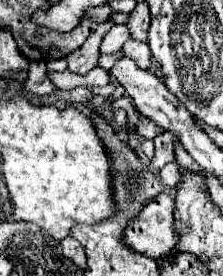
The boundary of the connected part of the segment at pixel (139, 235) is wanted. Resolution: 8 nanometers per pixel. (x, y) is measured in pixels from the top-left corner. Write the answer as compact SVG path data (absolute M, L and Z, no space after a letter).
M161 192L151 200L123 232L123 242L153 260L163 258L173 248L173 200Z

